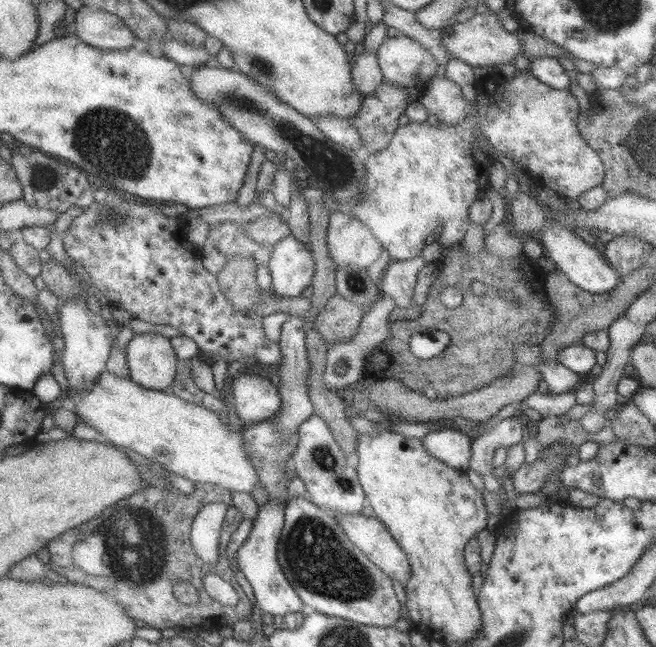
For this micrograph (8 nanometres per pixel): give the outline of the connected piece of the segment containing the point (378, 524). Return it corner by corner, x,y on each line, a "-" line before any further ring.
337,514
337,520
349,538
358,544
363,552
383,569
383,572
406,588
414,575
414,566
411,564
410,556
391,535
382,520
374,515
361,514
342,514
342,516

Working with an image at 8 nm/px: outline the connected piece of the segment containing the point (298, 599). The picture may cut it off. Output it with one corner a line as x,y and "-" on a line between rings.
269,497
267,503
257,512
250,535
237,551
237,564
253,588
258,607
267,614
282,617
291,612
303,612
306,605
298,590
283,572
278,557
280,538
286,526
287,505
285,501

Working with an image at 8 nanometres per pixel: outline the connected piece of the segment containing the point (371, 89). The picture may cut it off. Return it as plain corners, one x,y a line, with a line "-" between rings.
361,52
355,56
355,64
352,68
354,85
362,96
369,96
378,91
384,83
384,74
380,67
378,52

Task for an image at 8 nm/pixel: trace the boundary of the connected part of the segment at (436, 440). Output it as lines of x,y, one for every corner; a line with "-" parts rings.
465,429
431,431
423,438
429,452
456,469
468,469
471,439

